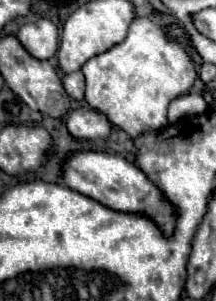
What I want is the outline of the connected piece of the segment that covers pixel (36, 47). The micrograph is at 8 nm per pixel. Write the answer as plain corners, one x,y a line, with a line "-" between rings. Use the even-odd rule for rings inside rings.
39,19
35,23
21,25
17,39
27,53
43,61
43,59
51,59
57,53
59,29
51,19

